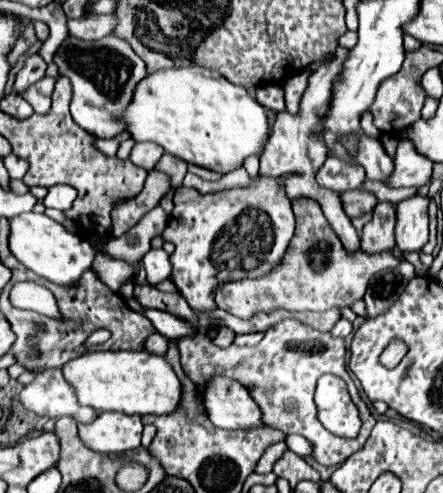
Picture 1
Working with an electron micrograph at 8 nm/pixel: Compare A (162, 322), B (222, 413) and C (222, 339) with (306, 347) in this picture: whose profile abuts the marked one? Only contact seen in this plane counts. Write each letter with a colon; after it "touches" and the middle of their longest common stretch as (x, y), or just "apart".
A: touches (186, 335)
B: touches (244, 386)
C: touches (221, 347)

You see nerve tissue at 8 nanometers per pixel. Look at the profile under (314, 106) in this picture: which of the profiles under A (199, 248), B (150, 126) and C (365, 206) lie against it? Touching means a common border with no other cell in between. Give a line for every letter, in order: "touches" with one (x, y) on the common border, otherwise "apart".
A: touches (267, 175)
B: touches (265, 143)
C: touches (343, 208)

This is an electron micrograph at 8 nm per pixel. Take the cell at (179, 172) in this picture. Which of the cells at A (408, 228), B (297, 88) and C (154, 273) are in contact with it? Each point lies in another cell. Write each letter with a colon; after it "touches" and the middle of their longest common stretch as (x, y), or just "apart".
A: apart
B: apart
C: apart

